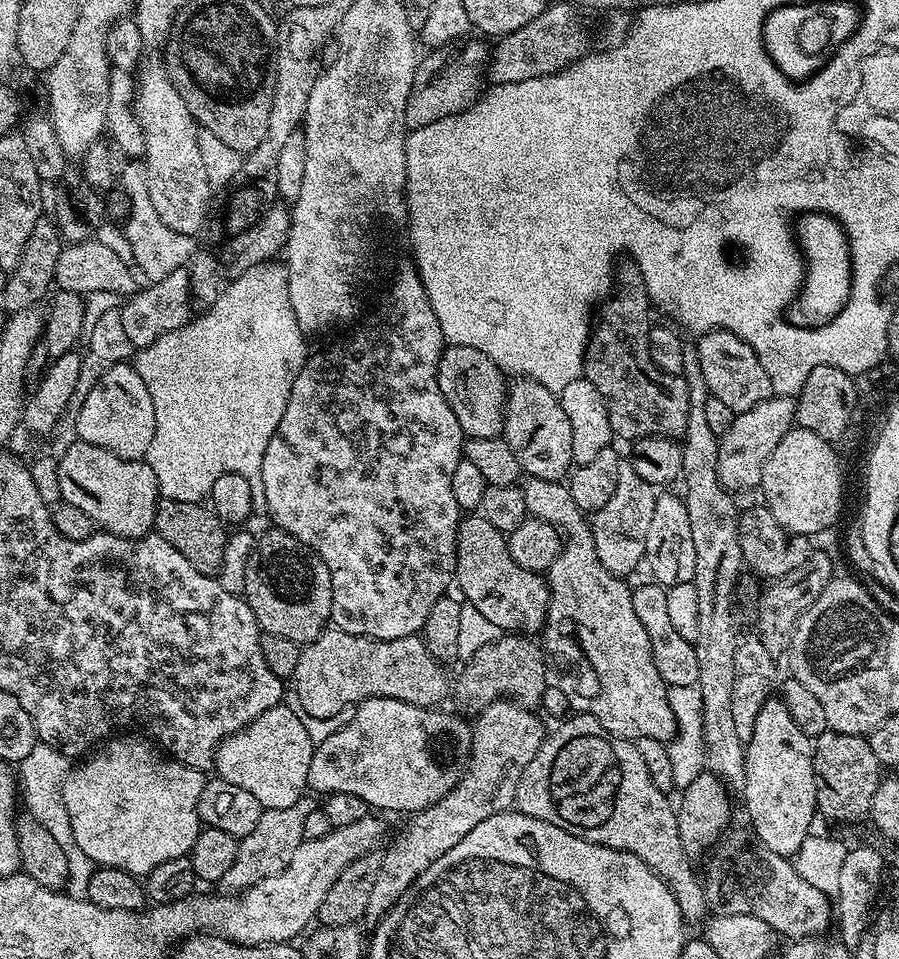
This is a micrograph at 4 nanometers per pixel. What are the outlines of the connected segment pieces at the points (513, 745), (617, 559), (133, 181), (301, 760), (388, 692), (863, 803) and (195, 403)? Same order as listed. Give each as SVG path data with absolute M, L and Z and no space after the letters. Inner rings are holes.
M511 698L495 700L490 706L475 717L472 724L472 757L468 760L468 768L463 778L438 802L415 813L412 820L400 832L400 837L380 856L378 874L370 899L366 906L364 920L369 925L380 923L382 917L394 907L406 894L406 890L419 876L446 850L454 850L478 822L486 822L499 812L507 812L515 805L518 778L522 778L522 770L530 766L530 758L538 754L546 735L546 727L535 716L531 707L517 704Z
M631 462L620 463L614 498L610 498L610 502L606 502L602 510L591 513L590 516L594 550L598 550L598 558L601 559L602 566L610 570L610 574L628 578L636 567L640 568L645 563L646 536L649 533L650 521L654 517L657 495L657 489L634 470Z
M129 159L124 163L118 174L118 184L120 188L122 186L120 190L127 201L127 215L124 220L126 240L139 275L144 275L145 281L155 282L174 274L174 270L178 270L185 263L184 255L188 252L190 237L178 234L178 230L170 230L170 226L166 226L166 222L158 218L158 210L150 197L149 168L144 160Z
M287 703L276 704L263 712L254 722L250 722L241 732L228 736L216 748L214 772L226 782L234 782L234 786L242 786L242 790L250 790L254 798L258 798L261 809L273 808L286 810L286 806L294 806L305 795L310 774L310 758L314 747L314 739L303 724L301 713L295 707L287 708Z
M332 626L314 642L301 647L298 670L294 670L290 684L296 687L295 703L305 717L328 720L343 708L351 709L370 698L394 698L419 708L443 705L443 700L450 696L450 676L448 680L440 668L443 668L441 661L426 650L419 635L375 640L346 634Z
M831 730L815 737L812 745L814 778L816 779L816 810L832 824L856 824L872 811L874 790L882 779L882 765L874 758L867 736L842 734Z
M280 262L259 264L246 270L242 275L229 279L220 297L205 312L208 312L205 316L200 316L197 320L195 317L178 331L162 334L154 343L143 348L134 357L134 367L138 378L142 378L142 382L146 382L146 390L150 390L150 398L154 402L156 433L150 442L146 463L150 466L150 470L154 470L154 476L158 478L158 486L163 499L203 501L205 498L211 497L214 482L218 482L218 478L222 478L222 474L233 472L242 474L242 478L246 478L246 482L250 482L250 490L254 493L254 509L260 510L264 508L262 454L266 454L266 446L270 446L270 438L274 434L274 430L278 430L278 422L282 422L282 418L286 414L294 378L298 378L305 360L310 355L310 348L304 345L306 334L298 326L298 318L294 316L294 310L290 306L287 267Z

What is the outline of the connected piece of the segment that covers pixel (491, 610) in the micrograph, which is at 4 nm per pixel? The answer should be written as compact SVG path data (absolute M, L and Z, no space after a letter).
M468 514L461 519L456 539L455 587L460 587L459 595L467 604L474 606L489 622L500 628L504 634L536 634L543 629L548 618L548 582L541 573L518 566L508 549L508 538L486 518L479 514Z

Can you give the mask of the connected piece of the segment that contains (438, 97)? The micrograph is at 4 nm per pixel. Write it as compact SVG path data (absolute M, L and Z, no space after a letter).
M465 39L463 42L449 44L447 48L434 48L427 53L428 57L421 59L416 66L414 74L414 82L410 90L410 98L406 102L406 110L404 111L404 122L409 129L421 128L422 126L430 126L430 122L438 122L447 116L453 116L459 112L463 112L465 108L476 103L481 95L480 79L483 81L486 76L486 65L490 55L489 45L483 39L472 40Z

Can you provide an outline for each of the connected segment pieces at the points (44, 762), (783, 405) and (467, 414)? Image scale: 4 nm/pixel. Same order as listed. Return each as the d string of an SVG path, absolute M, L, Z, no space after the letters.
M38 742L30 750L30 754L26 754L26 758L21 760L18 765L18 788L22 793L23 807L34 818L38 818L38 822L42 822L42 826L46 826L46 830L50 830L54 842L58 842L58 846L62 846L62 854L66 854L68 863L66 891L68 895L82 900L89 895L88 887L90 889L93 887L94 865L90 858L86 858L82 846L78 846L78 842L74 840L74 830L70 830L70 814L66 814L66 802L62 794L62 786L69 771L69 757L54 750L54 746Z
M772 395L766 402L758 402L745 412L737 412L732 417L730 430L719 437L720 453L718 454L718 474L722 486L729 490L736 488L755 489L762 478L766 458L774 454L774 446L796 424L796 401L790 396Z
M453 344L445 347L444 357L438 366L438 386L450 402L450 410L454 410L454 418L458 418L458 426L462 426L465 437L494 438L504 430L504 403L508 400L509 385L504 384L505 373L482 350L474 350L470 346Z

